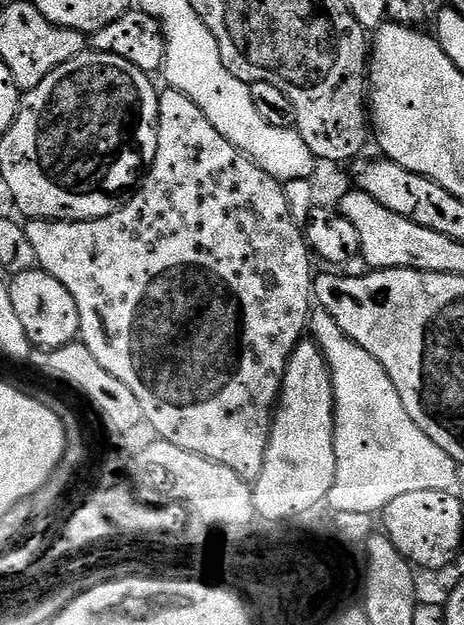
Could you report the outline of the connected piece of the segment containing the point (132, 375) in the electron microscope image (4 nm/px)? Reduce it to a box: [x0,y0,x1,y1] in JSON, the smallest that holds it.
[24,88,314,483]

